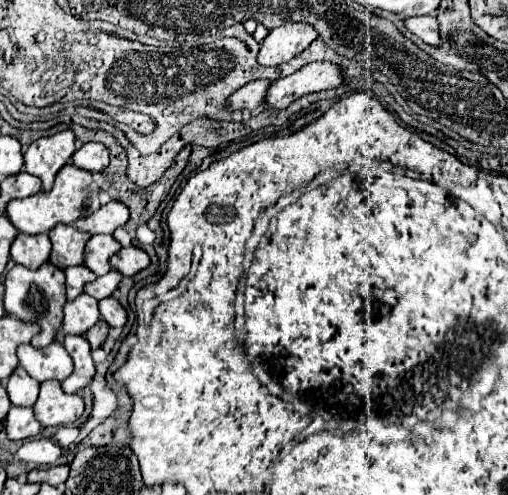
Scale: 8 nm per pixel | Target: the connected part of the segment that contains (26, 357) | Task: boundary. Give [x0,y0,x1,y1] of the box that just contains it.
[17,340,73,382]

